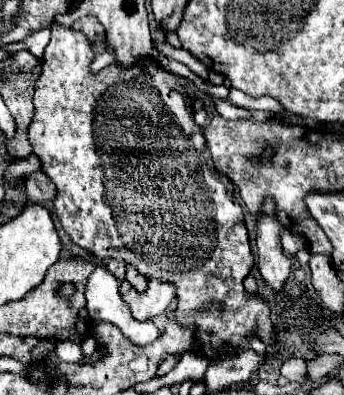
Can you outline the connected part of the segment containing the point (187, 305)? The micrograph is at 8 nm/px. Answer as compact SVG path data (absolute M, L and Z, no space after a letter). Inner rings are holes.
M52 22L50 30L52 30L52 38L50 38L50 44L46 46L46 50L44 50L44 70L40 74L40 80L36 82L34 116L32 116L32 122L28 126L28 138L30 138L34 154L42 162L42 172L58 188L54 208L56 208L56 214L58 214L60 224L66 230L66 234L78 246L92 252L100 260L110 260L110 258L126 260L128 264L134 264L138 268L138 272L144 274L146 278L158 278L162 282L174 282L178 286L176 320L178 322L196 322L196 346L194 346L192 352L202 354L208 360L224 358L226 354L222 354L222 352L238 352L242 348L248 348L248 344L244 342L244 334L248 334L250 328L258 328L258 336L266 344L270 344L276 338L276 332L272 330L272 322L270 322L270 308L266 306L266 302L260 296L248 296L244 292L244 284L242 284L244 278L250 274L252 266L254 266L254 256L252 256L248 232L246 232L246 226L244 226L242 206L234 198L232 182L214 168L214 162L212 162L210 150L206 146L206 138L202 134L202 128L194 124L192 100L190 100L188 92L184 90L184 86L178 82L176 74L172 74L168 70L162 70L162 66L158 66L158 62L154 62L154 58L138 58L130 66L112 64L112 66L106 66L104 70L94 74L90 70L90 64L94 60L94 52L92 52L90 42L86 40L86 36L80 34L80 32L70 30L68 26L60 26L56 22ZM214 302L222 302L226 306L222 310L210 308L210 316L198 312L198 308L202 308L202 306L206 308L208 304L214 304Z

